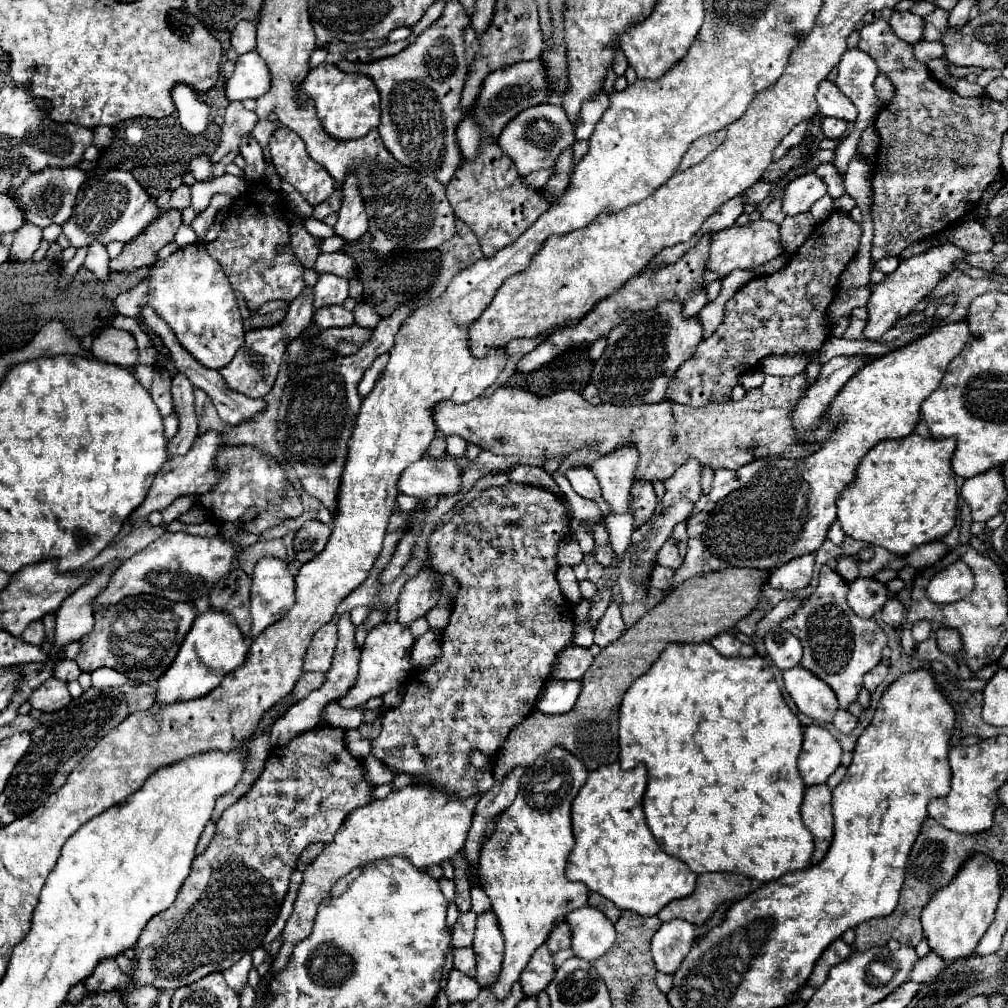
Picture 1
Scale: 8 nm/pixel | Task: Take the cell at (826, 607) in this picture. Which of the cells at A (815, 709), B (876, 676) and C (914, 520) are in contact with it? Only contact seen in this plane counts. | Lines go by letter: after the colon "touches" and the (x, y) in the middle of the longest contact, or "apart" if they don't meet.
A: touches (822, 681)
B: touches (869, 671)
C: apart

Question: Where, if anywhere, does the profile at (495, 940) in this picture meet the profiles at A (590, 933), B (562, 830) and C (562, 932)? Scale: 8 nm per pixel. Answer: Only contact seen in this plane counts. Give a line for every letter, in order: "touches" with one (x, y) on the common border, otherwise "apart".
A: apart
B: touches (503, 946)
C: apart

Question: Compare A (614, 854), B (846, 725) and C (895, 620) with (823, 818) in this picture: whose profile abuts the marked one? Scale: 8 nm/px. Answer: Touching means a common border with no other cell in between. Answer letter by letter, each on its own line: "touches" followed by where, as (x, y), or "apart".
A: apart
B: apart
C: apart

